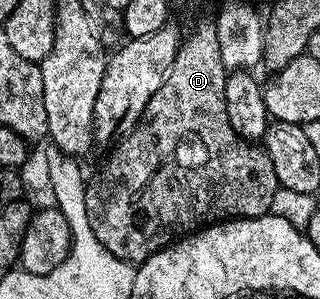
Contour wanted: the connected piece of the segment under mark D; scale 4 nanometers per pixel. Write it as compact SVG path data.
M212 18L200 20L189 32L183 33L180 49L174 58L174 66L168 72L166 82L162 82L158 94L154 94L154 98L150 98L142 118L136 123L134 130L130 130L128 135L111 149L113 152L109 154L104 169L93 180L91 177L87 181L84 189L86 214L90 218L90 226L98 238L98 242L102 242L102 246L106 246L106 250L110 250L110 254L114 254L120 260L143 262L150 259L156 252L167 248L169 244L179 240L181 236L187 236L209 224L219 224L233 218L267 216L271 213L274 194L281 187L282 182L278 178L278 174L274 174L274 162L270 162L270 154L264 151L259 143L244 140L235 132L234 127L230 126L230 120L226 114L226 101L223 97L225 75L226 69L218 48L216 21Z

